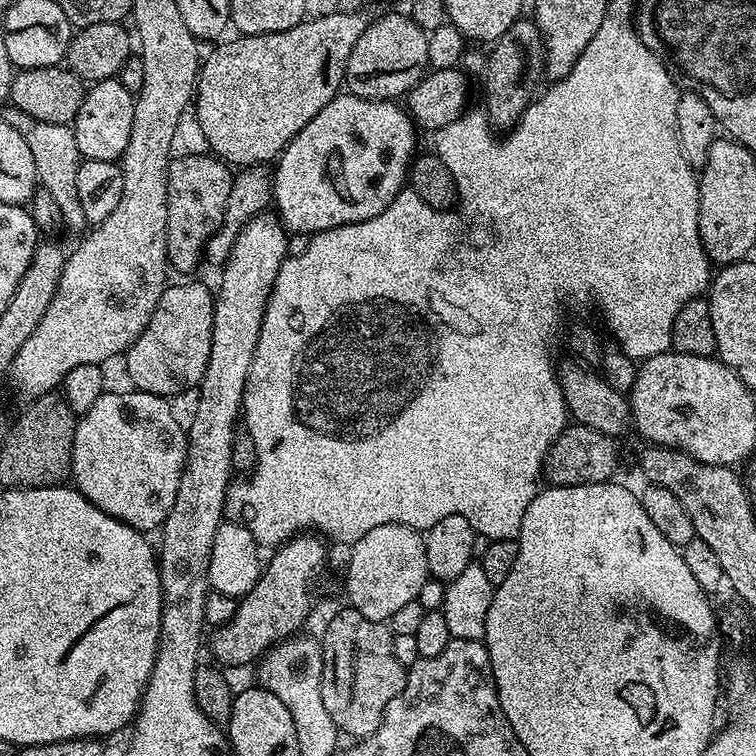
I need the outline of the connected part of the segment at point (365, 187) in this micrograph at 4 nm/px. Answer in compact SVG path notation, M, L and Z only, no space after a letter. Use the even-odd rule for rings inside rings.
M338 94L284 147L272 173L272 204L275 215L289 233L315 234L343 224L366 222L382 214L396 195L405 191L409 168L418 152L418 128L398 105L391 100L363 100L360 96Z

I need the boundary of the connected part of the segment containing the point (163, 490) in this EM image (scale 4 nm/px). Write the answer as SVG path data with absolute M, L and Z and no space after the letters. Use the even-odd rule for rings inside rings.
M106 390L76 422L72 443L71 483L94 506L118 518L139 532L152 534L163 525L170 506L178 494L184 459L188 456L188 437L185 425L172 413L167 399L135 390L112 392Z

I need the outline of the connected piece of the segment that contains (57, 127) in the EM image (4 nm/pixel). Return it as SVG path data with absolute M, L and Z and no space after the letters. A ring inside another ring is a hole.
M11 106L3 109L2 118L26 138L30 146L30 154L34 154L34 170L39 187L46 194L51 194L54 202L58 202L58 210L62 210L64 219L63 227L69 228L72 232L83 233L89 227L89 222L86 214L82 214L82 201L78 198L78 170L82 157L71 127L67 124L51 124L32 120L25 112L19 112Z

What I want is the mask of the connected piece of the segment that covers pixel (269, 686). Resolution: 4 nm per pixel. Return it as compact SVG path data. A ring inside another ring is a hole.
M289 638L272 645L259 661L259 687L278 694L278 699L296 717L298 744L308 744L308 752L324 752L324 744L338 744L338 729L324 728L326 706L322 706L320 677L324 674L324 652L312 640Z

